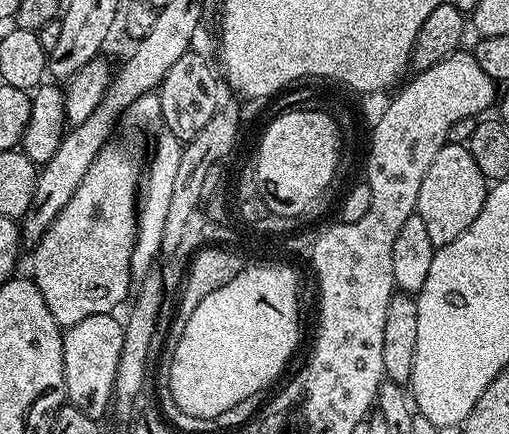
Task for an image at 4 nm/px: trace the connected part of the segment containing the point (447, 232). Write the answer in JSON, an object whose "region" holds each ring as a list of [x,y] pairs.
{"region":[[[447,142],[442,149],[438,149],[438,157],[434,157],[430,169],[426,169],[426,178],[422,181],[422,189],[418,189],[416,202],[416,216],[425,223],[430,241],[436,248],[450,245],[450,241],[455,241],[462,233],[466,233],[466,229],[470,229],[474,217],[478,217],[482,210],[482,201],[486,201],[489,186],[489,180],[484,178],[482,169],[478,169],[474,157],[470,157],[465,144]]]}

